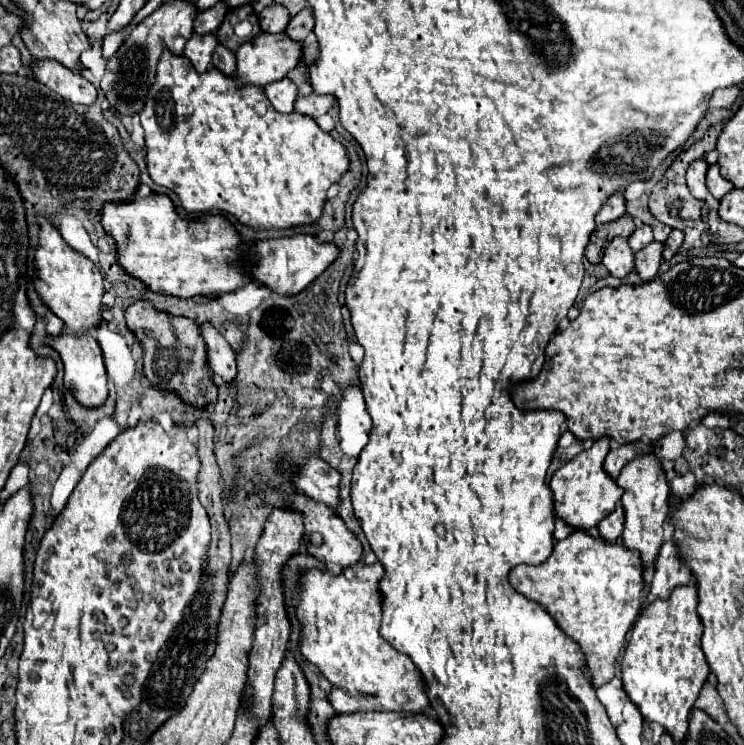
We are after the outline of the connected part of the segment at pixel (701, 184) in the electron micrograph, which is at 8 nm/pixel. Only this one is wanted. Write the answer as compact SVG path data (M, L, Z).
M695 160L687 170L687 186L689 186L691 194L699 200L705 200L709 194L707 186L705 186L705 172L707 172L705 160Z

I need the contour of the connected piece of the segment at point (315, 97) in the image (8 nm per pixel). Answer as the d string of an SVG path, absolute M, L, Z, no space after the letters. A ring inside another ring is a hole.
M309 94L309 96L299 96L295 102L295 112L307 114L313 118L319 118L321 114L329 112L329 108L335 104L335 96L319 96L319 94Z

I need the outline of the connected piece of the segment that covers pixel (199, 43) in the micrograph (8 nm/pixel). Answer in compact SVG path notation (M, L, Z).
M215 32L193 34L183 50L183 56L187 56L193 62L197 72L205 72L211 66L211 56L213 56L217 44L219 44L219 40L217 40Z

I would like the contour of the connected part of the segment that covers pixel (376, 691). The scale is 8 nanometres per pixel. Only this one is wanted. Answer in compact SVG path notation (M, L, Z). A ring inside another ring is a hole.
M357 562L345 568L339 574L323 572L323 570L309 570L301 576L301 590L297 600L297 618L303 628L301 640L301 654L315 666L319 666L321 674L333 684L329 700L337 712L409 712L409 714L423 714L431 708L427 696L427 684L421 678L421 672L411 662L407 654L397 652L391 648L387 640L381 638L381 616L383 616L383 596L379 592L379 582L385 576L385 568L381 562L373 566L365 562Z

